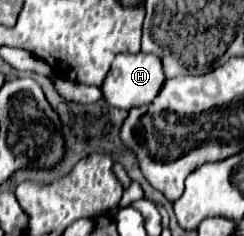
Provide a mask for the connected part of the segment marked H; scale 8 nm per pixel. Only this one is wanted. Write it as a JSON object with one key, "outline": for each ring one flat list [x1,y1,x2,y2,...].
{"outline":[[121,53,115,57,113,67,101,87,103,91,103,99,119,109,133,109,137,105,145,105,145,103,153,103,153,99,157,97,157,91,161,91,161,83,165,83,165,73,161,67,161,59,157,59,157,55,149,55,149,53,137,53,137,55,129,55,129,53]]}

